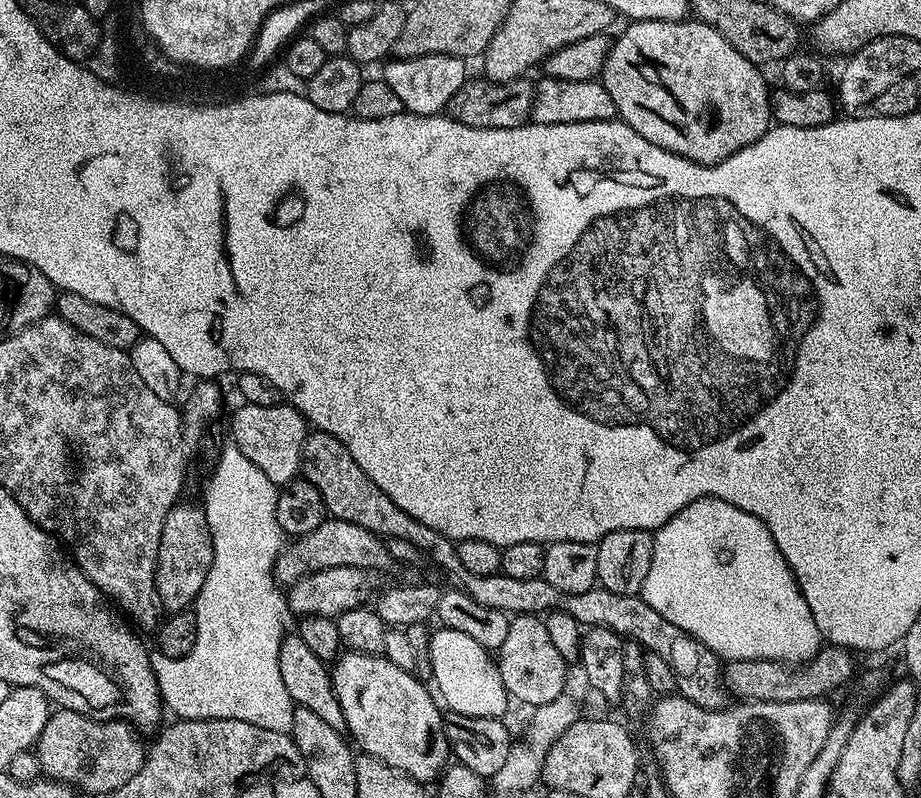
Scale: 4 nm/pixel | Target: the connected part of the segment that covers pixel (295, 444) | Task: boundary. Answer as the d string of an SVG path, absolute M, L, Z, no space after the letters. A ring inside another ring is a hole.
M281 402L274 406L241 403L239 407L240 409L232 416L232 436L236 439L233 440L234 447L242 450L242 454L246 454L246 458L250 458L250 462L254 462L254 466L258 466L258 470L262 470L262 474L266 474L270 482L274 482L277 486L283 486L297 479L302 468L300 459L304 440L310 435L310 425L303 414L288 402Z

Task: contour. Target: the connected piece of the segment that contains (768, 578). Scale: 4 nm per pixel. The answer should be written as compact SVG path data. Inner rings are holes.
M703 496L691 502L674 518L655 529L654 558L650 574L646 574L644 601L666 622L674 622L678 630L686 630L700 644L714 650L725 661L779 660L789 666L800 666L813 660L822 647L822 637L794 574L782 558L770 530L754 514L730 506L717 496Z

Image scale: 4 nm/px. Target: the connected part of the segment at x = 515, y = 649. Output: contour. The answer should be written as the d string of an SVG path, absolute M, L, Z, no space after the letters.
M516 614L510 619L506 642L498 649L500 677L513 701L521 700L527 706L554 702L565 695L564 683L568 680L569 665L558 654L547 632L543 619L536 614Z

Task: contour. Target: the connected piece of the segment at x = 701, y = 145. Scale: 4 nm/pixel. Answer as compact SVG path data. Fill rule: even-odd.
M695 18L678 22L634 20L617 40L611 41L602 83L614 98L619 119L642 134L646 142L678 154L695 164L717 164L738 150L758 142L773 127L770 87L757 65L752 64L718 30Z

